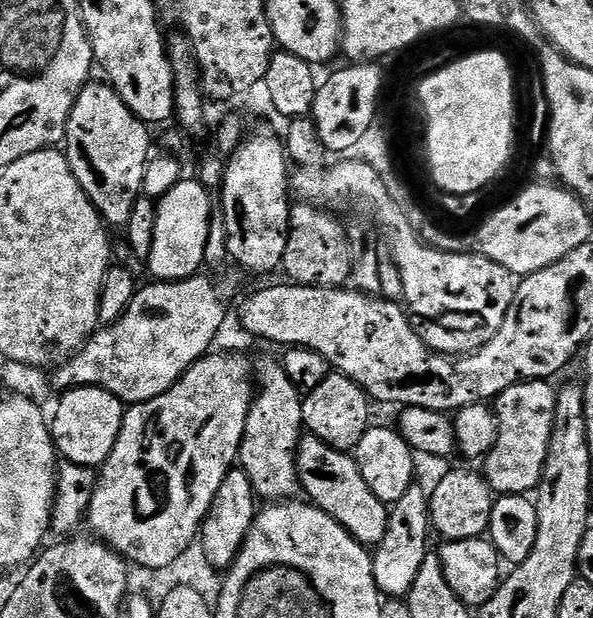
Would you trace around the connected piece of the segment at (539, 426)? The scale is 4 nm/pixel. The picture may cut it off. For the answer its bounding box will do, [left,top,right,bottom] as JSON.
[482,380,557,496]

